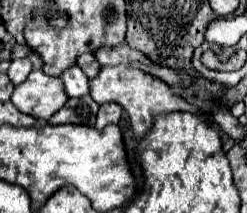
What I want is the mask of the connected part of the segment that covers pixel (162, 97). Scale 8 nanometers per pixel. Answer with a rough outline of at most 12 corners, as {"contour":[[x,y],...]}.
{"contour":[[126,65],[90,79],[98,105],[120,103],[140,137],[154,117],[204,111],[162,79]]}

